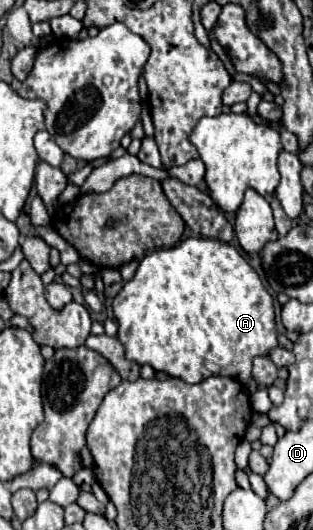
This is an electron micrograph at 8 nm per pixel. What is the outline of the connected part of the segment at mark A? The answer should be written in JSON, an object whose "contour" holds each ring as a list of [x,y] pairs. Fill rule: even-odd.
{"contour":[[[187,238],[173,248],[147,254],[135,270],[135,276],[125,282],[121,292],[113,298],[113,314],[119,324],[117,338],[125,346],[129,360],[149,364],[187,384],[197,384],[219,374],[247,384],[251,380],[253,358],[265,356],[277,346],[271,294],[263,288],[257,272],[231,244],[213,238]]]}

